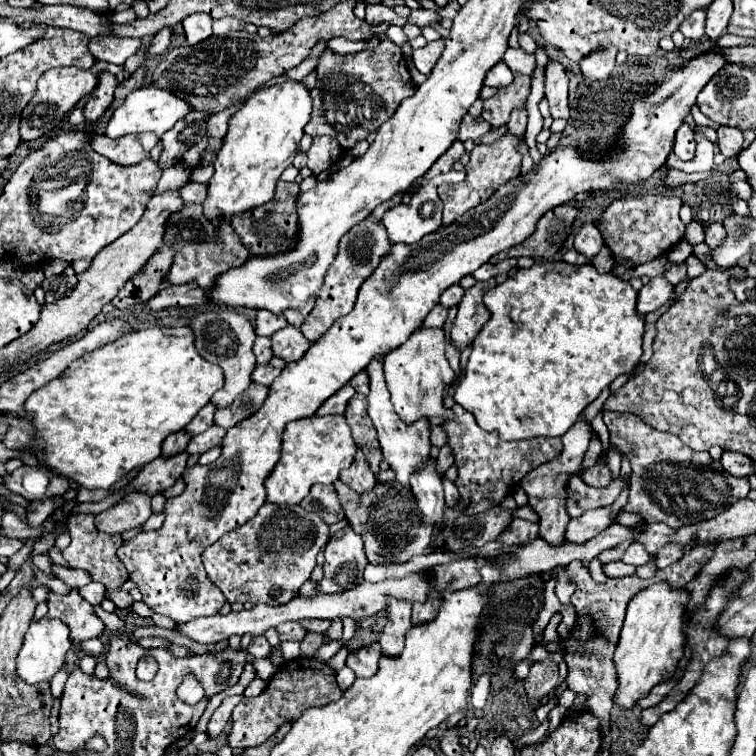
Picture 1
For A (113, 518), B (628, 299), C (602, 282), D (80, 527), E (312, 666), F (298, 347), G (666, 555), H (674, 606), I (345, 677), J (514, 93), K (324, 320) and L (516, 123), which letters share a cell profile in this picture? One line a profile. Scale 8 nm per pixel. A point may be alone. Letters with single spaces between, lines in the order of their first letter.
A
B C
D
E
F
G
H
I
J
K
L

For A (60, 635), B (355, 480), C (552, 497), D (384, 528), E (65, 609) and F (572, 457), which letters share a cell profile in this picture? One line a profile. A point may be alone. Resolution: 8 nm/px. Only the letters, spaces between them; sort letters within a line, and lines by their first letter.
A
B
C F
D
E

